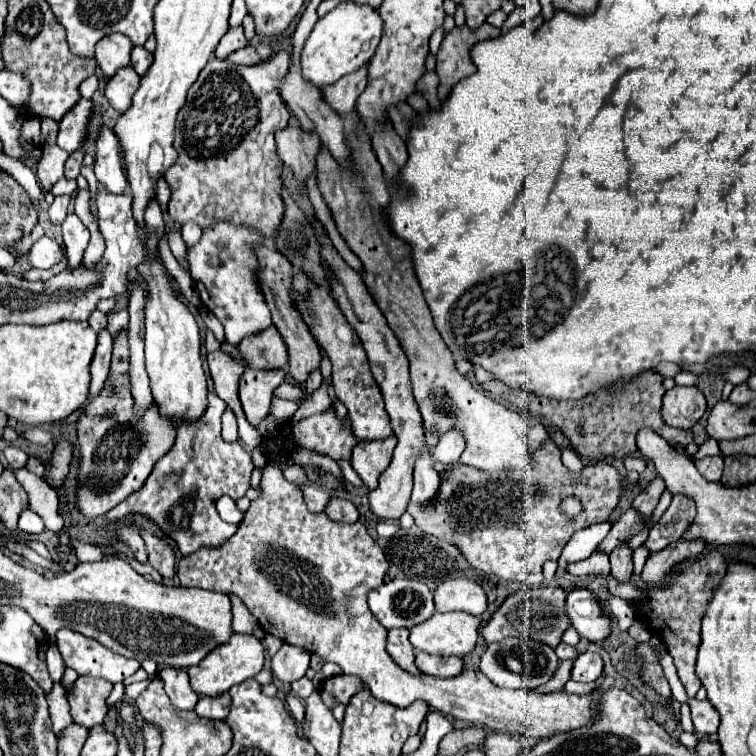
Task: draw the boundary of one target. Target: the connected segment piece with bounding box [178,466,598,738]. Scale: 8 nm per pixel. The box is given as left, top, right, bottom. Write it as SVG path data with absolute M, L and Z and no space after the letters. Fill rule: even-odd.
M274 466L264 468L260 486L262 496L250 504L248 512L244 514L244 520L238 524L236 534L226 544L216 550L202 548L200 552L194 552L180 560L178 572L182 586L214 592L234 592L254 614L264 632L270 632L280 640L300 646L308 652L318 652L326 662L338 664L344 674L354 674L362 678L368 684L372 696L400 708L412 704L414 700L424 700L440 712L446 712L468 724L486 726L498 732L522 734L526 738L544 738L562 730L576 730L592 720L594 712L590 710L590 706L596 702L598 692L592 692L588 696L576 696L566 692L536 694L524 690L506 690L494 686L484 674L470 670L464 670L456 678L444 680L432 676L412 676L404 672L386 652L388 630L376 622L366 604L366 594L384 582L384 574L388 570L388 562L378 542L370 538L370 534L360 522L334 522L324 512L310 512L296 484L288 482ZM318 582L324 586L330 598L318 598Z

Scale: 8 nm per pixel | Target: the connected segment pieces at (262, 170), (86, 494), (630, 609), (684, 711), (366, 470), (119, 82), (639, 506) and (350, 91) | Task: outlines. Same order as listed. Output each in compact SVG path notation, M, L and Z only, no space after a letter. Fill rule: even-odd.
M276 50L268 60L254 66L236 66L210 56L176 118L174 148L178 160L162 174L172 190L168 214L176 224L196 222L206 230L220 220L252 228L268 242L276 240L284 218L284 200L278 180L282 162L274 132L286 126L290 118L276 88L288 62L288 50Z
M126 330L114 340L110 378L98 398L78 418L78 440L80 440L80 474L78 474L78 508L90 520L106 514L118 506L132 492L140 490L144 480L150 476L154 462L172 448L176 428L156 416L156 406L148 408L144 420L132 420L132 396L128 388L128 340ZM112 380L114 394L108 392Z
M606 592L606 596L608 596L608 610L612 614L612 620L616 622L620 632L626 632L638 620L636 608L632 604L628 604L624 598L618 598L610 592Z
M681 704L680 724L686 732L696 732L696 730L694 730L694 724L692 724L691 711L688 704Z
M390 436L386 440L358 442L354 446L352 456L350 456L350 464L368 490L376 488L378 476L388 468L390 460L392 460L394 446L396 446L394 436Z
M130 66L120 68L106 82L106 98L112 104L112 108L122 114L128 110L128 104L132 104L132 92L136 92L138 86L140 86L140 76L136 74L136 70Z
M656 476L652 482L648 482L648 486L634 498L632 502L632 508L636 508L638 512L644 512L646 516L650 516L660 500L664 492L664 480L660 476Z
M364 64L362 68L358 68L352 74L342 76L338 82L326 86L322 90L324 100L340 114L348 114L354 110L356 106L356 98L364 92L366 88L366 78L368 78L368 64Z

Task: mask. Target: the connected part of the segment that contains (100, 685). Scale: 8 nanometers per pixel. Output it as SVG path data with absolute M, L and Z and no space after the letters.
M80 676L76 682L76 696L70 702L70 714L80 726L96 726L103 724L107 714L106 698L110 695L113 685L102 678Z

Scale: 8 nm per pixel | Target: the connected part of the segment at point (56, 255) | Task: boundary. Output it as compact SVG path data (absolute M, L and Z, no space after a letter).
M48 236L40 238L32 250L30 250L30 262L34 268L50 268L52 264L60 262L64 258L64 252L58 242L50 240Z

